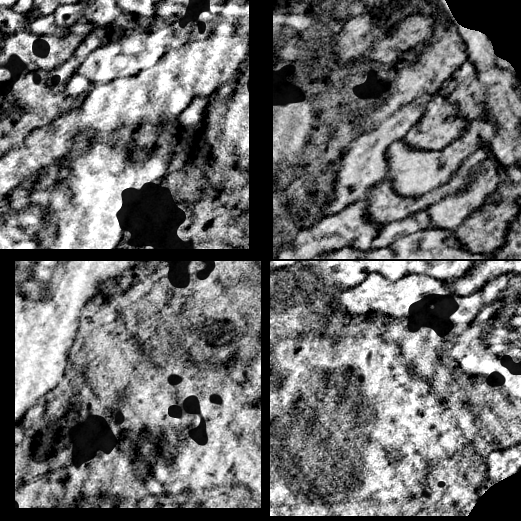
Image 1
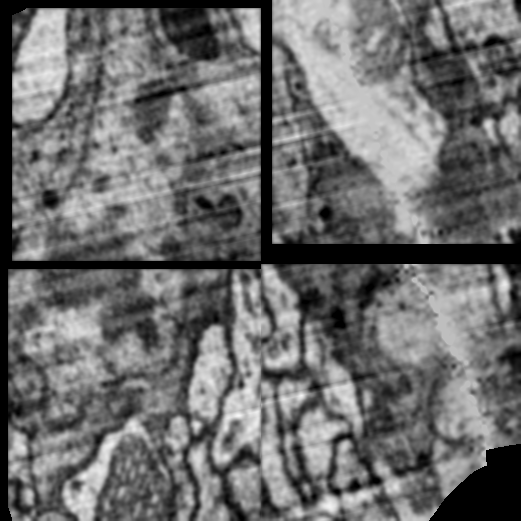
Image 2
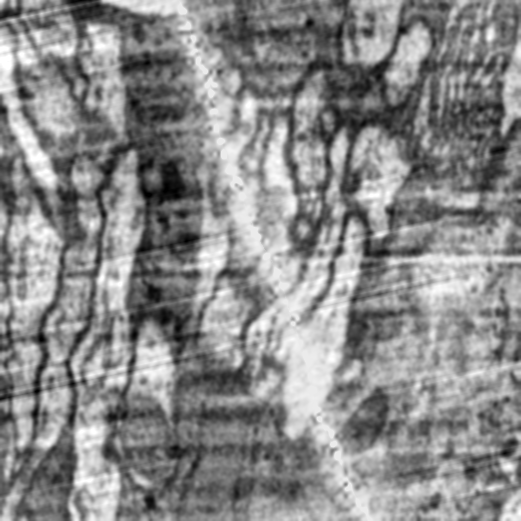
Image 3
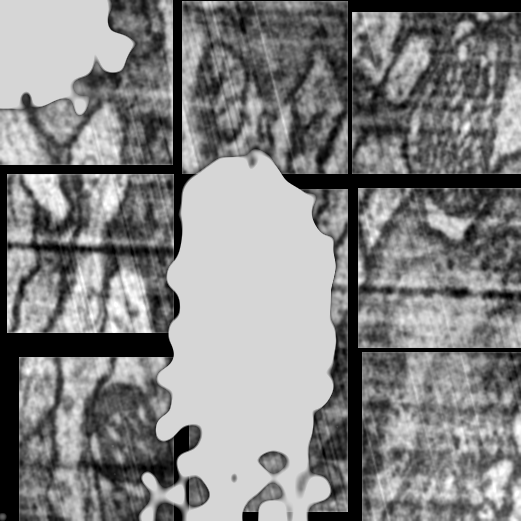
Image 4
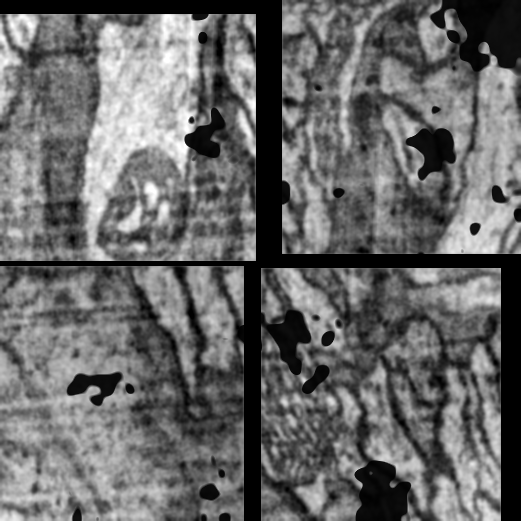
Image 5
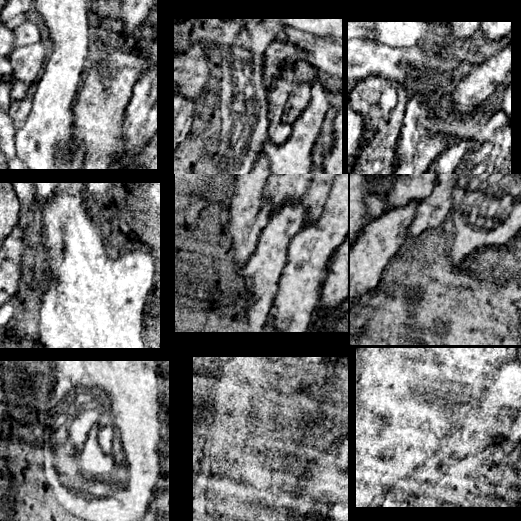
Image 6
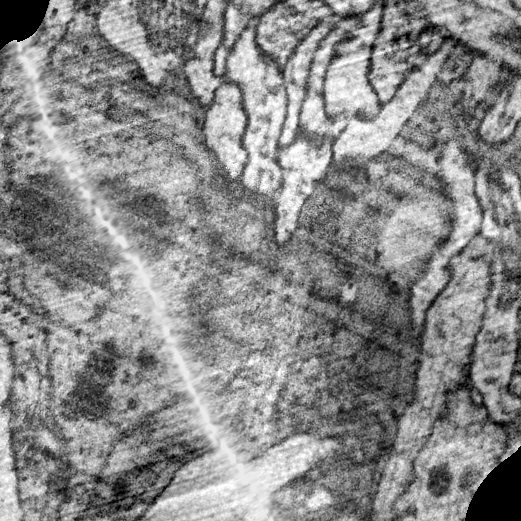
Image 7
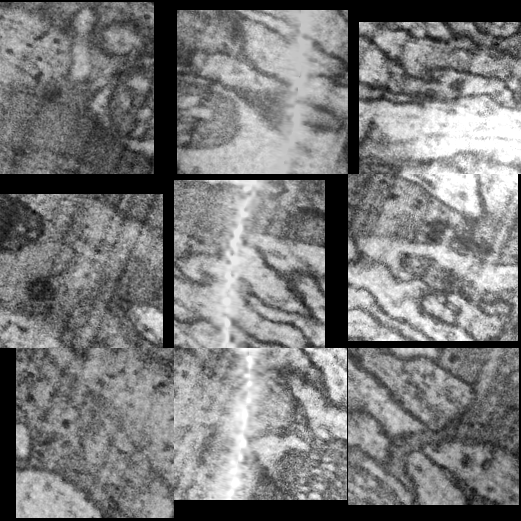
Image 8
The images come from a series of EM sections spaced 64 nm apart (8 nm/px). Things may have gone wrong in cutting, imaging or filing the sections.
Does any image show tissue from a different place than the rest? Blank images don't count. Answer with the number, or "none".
none

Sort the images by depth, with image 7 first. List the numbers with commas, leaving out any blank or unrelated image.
7, 1, 2, 6, 5, 8, 4, 3

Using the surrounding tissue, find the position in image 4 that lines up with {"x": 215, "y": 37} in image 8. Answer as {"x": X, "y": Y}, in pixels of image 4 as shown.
{"x": 43, "y": 434}

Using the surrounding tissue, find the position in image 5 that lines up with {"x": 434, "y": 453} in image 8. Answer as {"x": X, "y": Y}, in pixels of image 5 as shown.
{"x": 366, "y": 357}

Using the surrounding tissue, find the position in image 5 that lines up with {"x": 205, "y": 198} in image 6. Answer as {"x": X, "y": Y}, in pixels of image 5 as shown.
{"x": 352, "y": 219}

